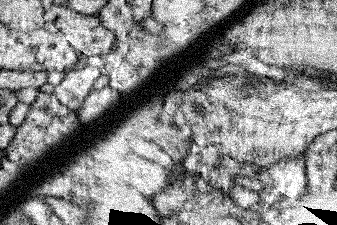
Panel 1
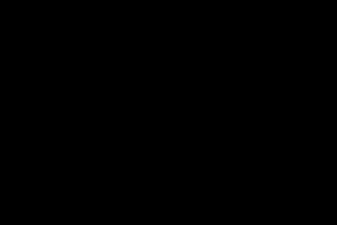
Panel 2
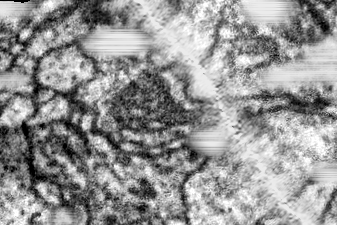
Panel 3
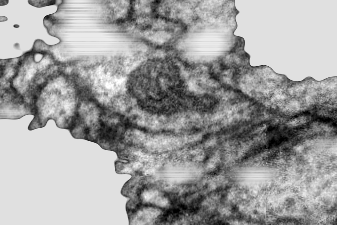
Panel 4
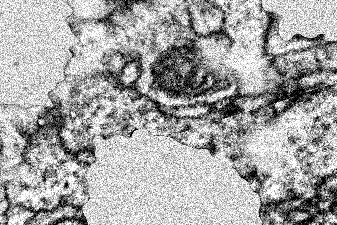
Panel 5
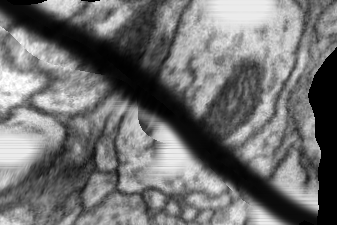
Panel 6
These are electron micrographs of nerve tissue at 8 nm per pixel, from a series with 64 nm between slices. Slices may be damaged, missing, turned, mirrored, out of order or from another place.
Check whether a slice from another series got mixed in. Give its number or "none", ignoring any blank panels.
6

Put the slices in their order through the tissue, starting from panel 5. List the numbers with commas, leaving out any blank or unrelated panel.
5, 3, 1, 4

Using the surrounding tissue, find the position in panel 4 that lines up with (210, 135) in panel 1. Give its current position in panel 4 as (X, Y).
(239, 195)

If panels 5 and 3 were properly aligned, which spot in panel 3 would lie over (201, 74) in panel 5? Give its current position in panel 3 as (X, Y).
(165, 109)

